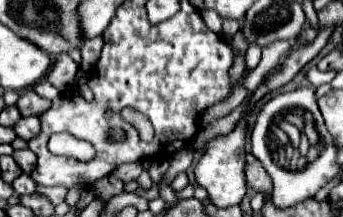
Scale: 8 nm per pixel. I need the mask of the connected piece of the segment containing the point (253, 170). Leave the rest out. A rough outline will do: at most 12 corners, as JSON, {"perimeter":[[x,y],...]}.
{"perimeter":[[246,159],[246,183],[258,193],[270,195],[272,179],[254,159]]}

